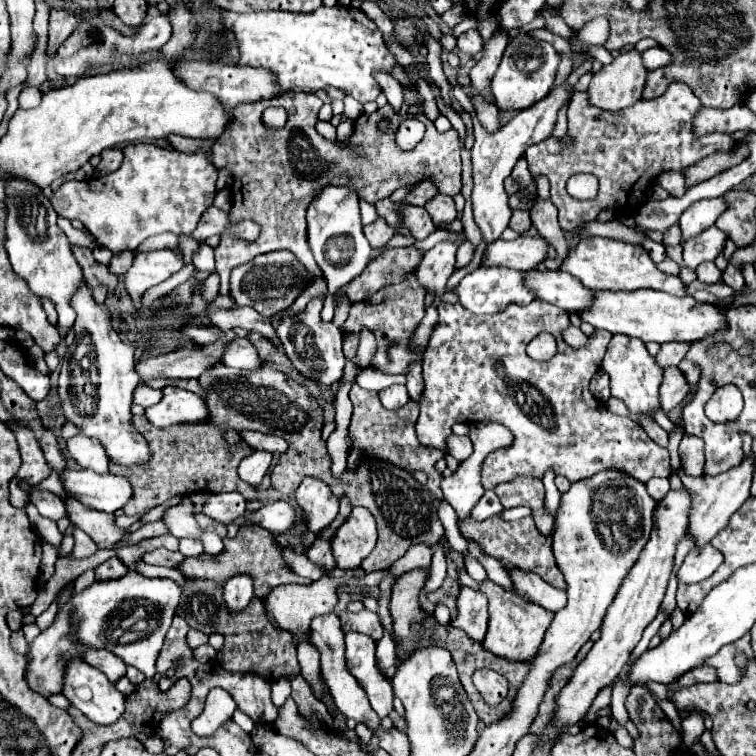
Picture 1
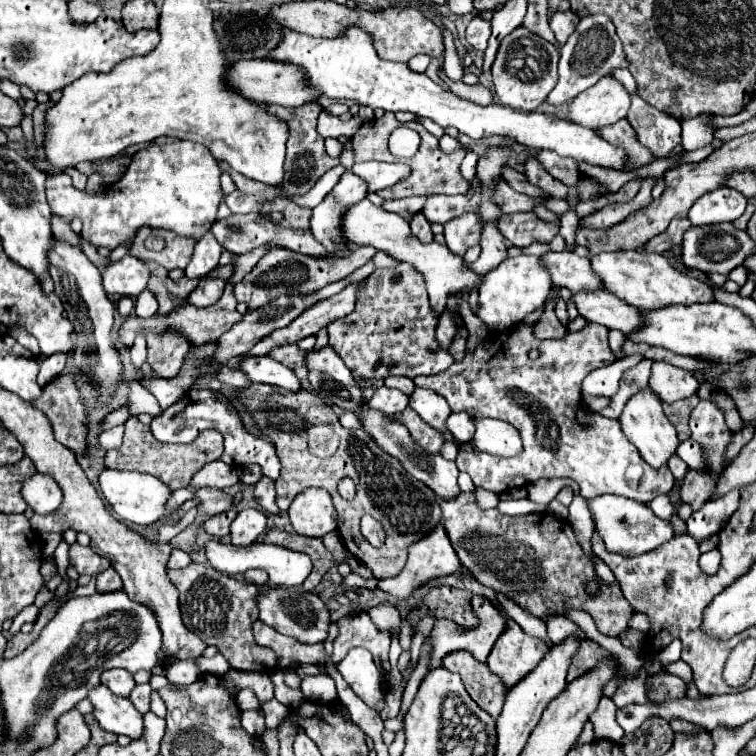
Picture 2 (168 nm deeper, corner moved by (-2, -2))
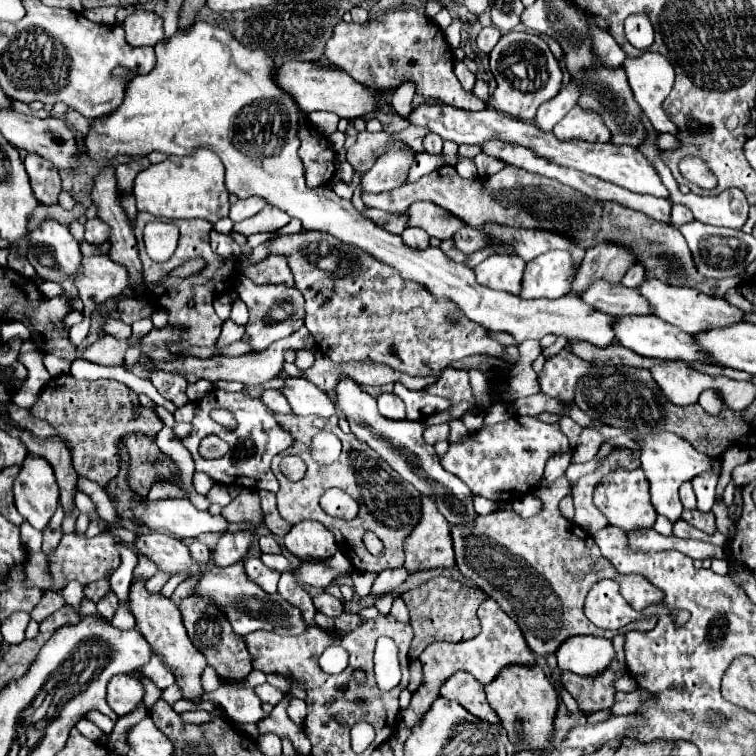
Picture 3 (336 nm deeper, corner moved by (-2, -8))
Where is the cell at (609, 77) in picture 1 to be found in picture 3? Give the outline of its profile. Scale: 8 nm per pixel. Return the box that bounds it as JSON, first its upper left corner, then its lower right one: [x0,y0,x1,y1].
[553,105,611,143]

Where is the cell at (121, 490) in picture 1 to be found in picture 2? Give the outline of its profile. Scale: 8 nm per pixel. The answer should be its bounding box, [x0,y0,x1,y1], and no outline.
[99,469,173,525]

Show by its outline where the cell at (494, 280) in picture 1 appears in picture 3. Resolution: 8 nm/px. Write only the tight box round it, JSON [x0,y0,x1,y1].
[521,251,579,299]

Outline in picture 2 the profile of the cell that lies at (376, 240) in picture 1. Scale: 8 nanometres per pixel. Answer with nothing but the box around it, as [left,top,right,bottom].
[233,247,375,311]

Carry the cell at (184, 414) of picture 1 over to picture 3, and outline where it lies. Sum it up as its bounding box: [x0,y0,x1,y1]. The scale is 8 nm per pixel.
[183,389,293,493]

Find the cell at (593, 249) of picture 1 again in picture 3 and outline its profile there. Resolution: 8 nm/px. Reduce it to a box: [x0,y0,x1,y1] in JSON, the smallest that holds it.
[639,279,745,335]

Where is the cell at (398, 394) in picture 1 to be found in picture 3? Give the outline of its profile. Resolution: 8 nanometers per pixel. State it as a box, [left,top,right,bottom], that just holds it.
[377,393,405,421]

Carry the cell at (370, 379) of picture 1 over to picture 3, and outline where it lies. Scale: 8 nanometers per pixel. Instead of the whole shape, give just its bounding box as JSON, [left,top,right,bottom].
[393,383,451,421]

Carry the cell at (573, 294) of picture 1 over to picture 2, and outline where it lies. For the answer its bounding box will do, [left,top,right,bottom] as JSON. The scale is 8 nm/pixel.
[571,289,641,333]

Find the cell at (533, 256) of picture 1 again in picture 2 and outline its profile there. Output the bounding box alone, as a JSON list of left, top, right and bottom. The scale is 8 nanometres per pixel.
[541,251,601,293]

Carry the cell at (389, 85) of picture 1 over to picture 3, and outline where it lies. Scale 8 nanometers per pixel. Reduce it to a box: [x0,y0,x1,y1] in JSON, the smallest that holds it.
[423,133,443,155]

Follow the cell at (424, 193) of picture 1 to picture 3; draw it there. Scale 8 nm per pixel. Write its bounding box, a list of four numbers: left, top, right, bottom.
[361,209,407,235]

